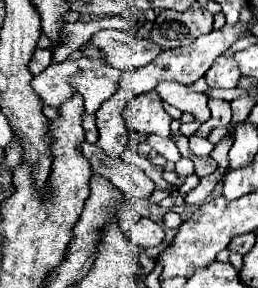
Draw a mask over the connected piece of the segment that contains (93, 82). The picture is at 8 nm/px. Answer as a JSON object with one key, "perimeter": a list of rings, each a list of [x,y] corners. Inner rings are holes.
{"perimeter":[[[81,58],[81,60],[65,60],[59,64],[51,64],[47,66],[39,76],[33,78],[31,86],[35,90],[35,94],[41,98],[43,104],[51,106],[51,108],[59,108],[67,98],[71,98],[75,92],[79,92],[85,100],[85,110],[87,114],[95,114],[97,108],[101,106],[101,102],[105,102],[111,94],[115,94],[117,90],[117,82],[123,78],[123,72],[103,64],[101,60],[95,58]]]}

